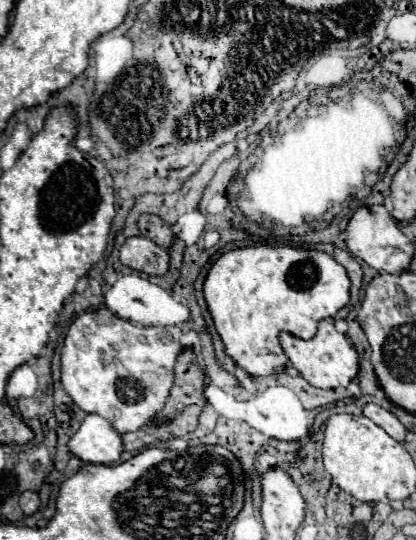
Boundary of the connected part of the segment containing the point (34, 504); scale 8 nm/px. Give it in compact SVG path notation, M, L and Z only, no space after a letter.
M32 491L22 493L22 497L20 497L20 507L22 507L22 511L24 511L26 515L34 515L34 513L38 511L38 507L40 507L38 495L32 493Z

